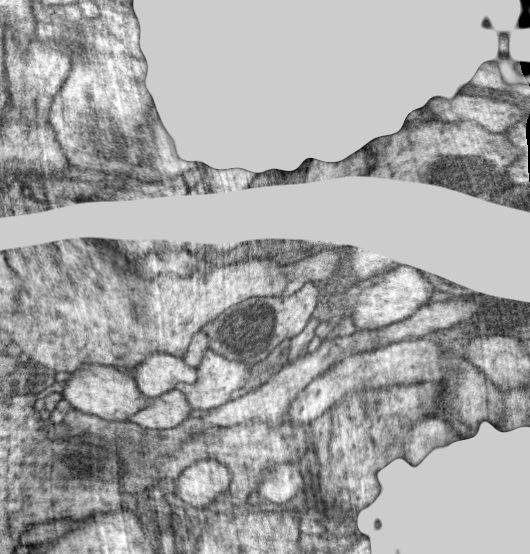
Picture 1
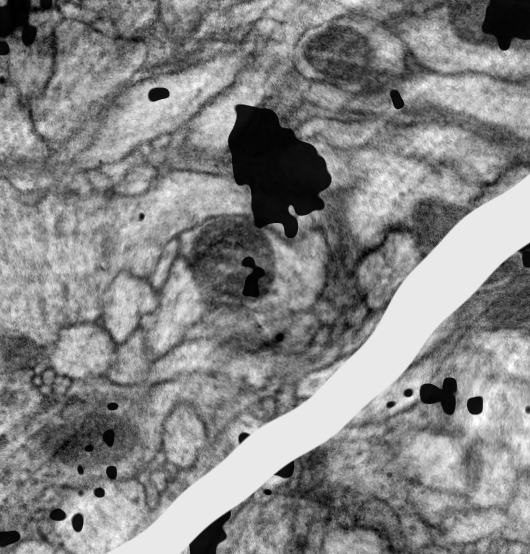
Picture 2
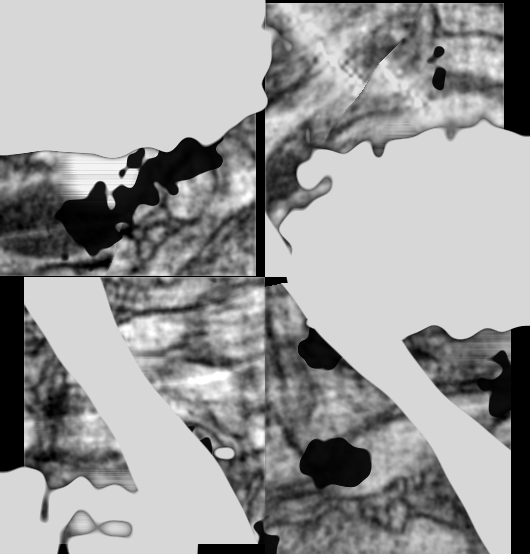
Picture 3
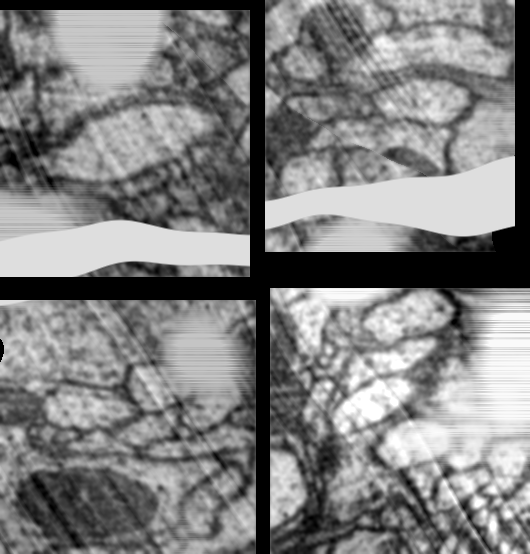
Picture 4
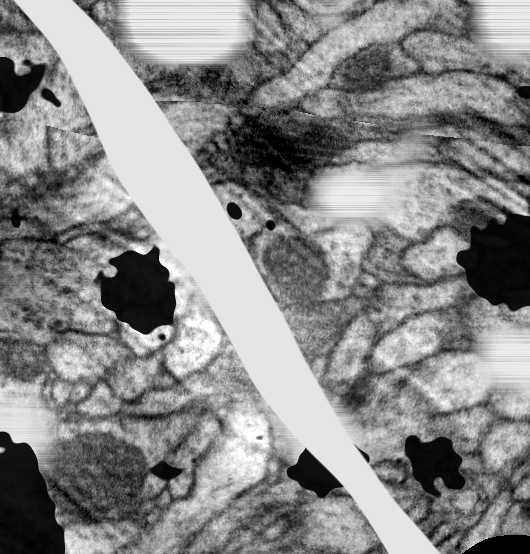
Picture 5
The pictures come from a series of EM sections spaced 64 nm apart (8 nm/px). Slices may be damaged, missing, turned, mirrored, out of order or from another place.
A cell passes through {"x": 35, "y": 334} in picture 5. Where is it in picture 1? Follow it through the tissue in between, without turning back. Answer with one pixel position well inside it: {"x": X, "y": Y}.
{"x": 86, "y": 310}

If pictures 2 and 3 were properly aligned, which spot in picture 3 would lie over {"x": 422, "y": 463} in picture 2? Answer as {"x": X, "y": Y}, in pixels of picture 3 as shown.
{"x": 210, "y": 387}

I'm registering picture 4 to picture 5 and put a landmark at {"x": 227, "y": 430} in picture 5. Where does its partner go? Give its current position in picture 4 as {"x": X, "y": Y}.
{"x": 247, "y": 475}

